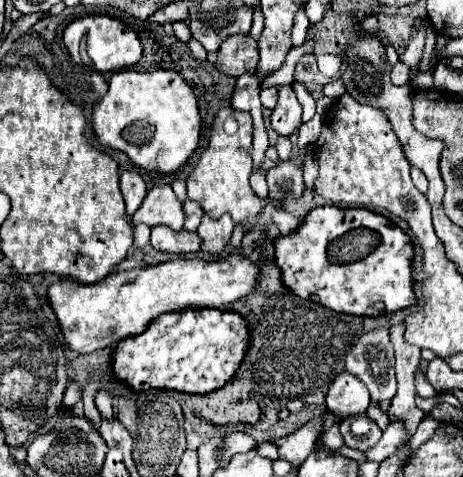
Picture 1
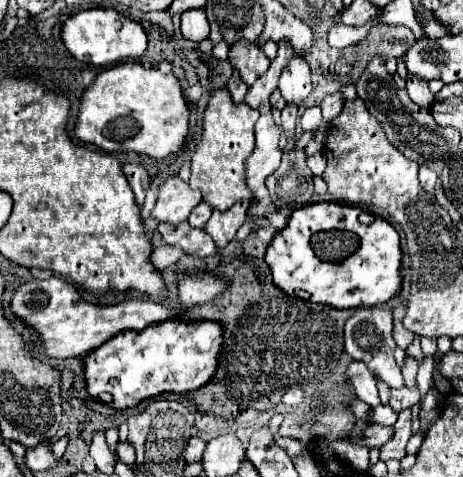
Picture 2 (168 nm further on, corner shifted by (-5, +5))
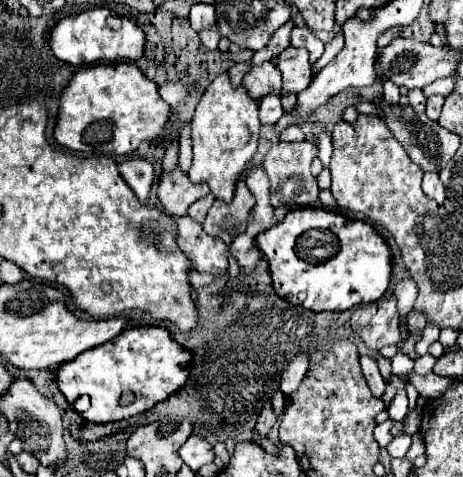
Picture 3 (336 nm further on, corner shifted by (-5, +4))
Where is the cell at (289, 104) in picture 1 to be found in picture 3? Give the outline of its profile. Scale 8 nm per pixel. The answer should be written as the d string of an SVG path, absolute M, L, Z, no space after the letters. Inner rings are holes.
M287 47L277 59L277 67L283 75L283 93L299 93L311 83L309 53L305 49Z

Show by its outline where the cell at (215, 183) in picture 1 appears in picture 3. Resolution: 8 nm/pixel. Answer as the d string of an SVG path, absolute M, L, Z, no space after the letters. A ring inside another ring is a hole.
M221 73L211 81L207 91L203 93L195 109L191 127L193 163L189 169L189 179L193 183L205 181L217 199L229 203L233 199L237 175L245 169L245 163L249 163L257 151L261 127L257 117L257 103L247 95L245 87L231 85L229 73Z

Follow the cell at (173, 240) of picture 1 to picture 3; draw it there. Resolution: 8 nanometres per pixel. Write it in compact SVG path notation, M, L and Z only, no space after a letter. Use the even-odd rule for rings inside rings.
M179 217L179 247L189 259L193 261L193 267L203 273L211 275L223 275L229 271L229 253L227 245L221 243L221 239L215 239L207 235L201 227L201 223L193 221L191 217Z

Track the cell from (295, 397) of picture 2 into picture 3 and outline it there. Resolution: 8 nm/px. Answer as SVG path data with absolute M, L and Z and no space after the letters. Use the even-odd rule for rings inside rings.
M297 353L283 373L281 373L281 391L289 395L291 391L297 391L299 383L303 381L305 373L309 367L309 355L307 353Z

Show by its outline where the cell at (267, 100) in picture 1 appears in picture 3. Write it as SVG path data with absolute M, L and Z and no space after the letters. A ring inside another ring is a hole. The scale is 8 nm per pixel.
M267 95L259 101L259 121L263 125L277 123L277 119L283 115L283 107L279 101L279 95Z

